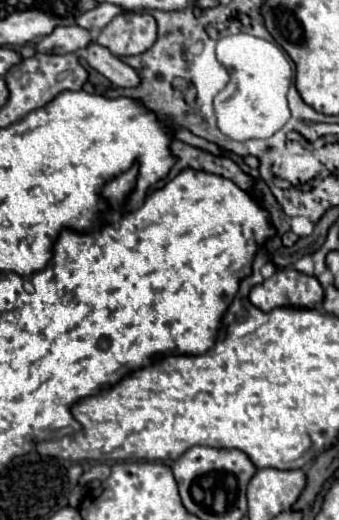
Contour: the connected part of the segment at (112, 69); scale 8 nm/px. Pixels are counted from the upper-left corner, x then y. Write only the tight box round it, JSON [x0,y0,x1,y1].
[88,43,140,87]

